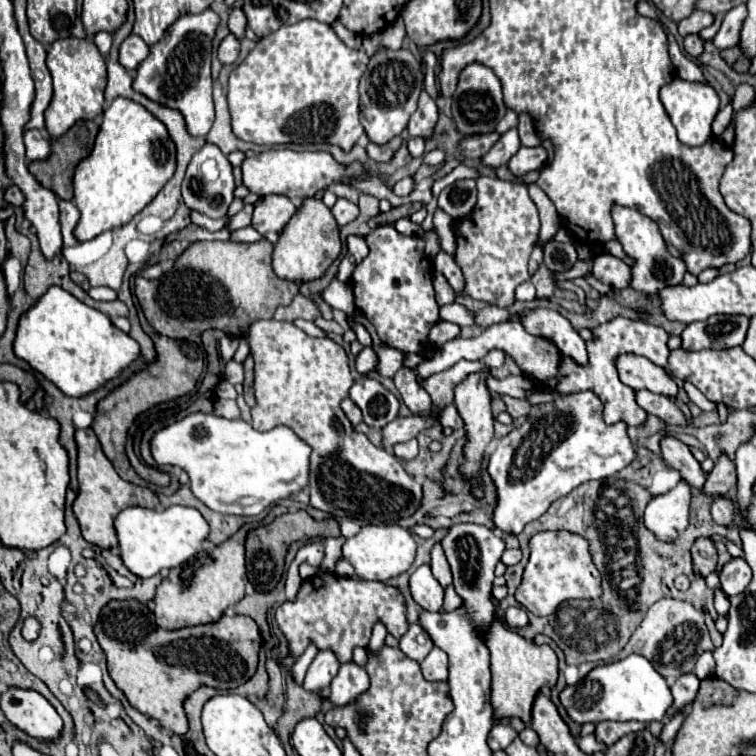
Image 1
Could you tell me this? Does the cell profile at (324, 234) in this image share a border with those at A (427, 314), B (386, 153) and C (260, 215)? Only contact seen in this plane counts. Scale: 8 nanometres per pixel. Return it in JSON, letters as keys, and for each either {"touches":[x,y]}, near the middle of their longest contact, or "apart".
{"A":"apart","B":"apart","C":{"touches":[289,221]}}

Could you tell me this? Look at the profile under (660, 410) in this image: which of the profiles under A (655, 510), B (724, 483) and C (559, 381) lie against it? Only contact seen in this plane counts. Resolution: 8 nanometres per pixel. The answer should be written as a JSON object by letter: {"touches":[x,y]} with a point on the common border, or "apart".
{"A":"apart","B":"apart","C":{"touches":[638,404]}}

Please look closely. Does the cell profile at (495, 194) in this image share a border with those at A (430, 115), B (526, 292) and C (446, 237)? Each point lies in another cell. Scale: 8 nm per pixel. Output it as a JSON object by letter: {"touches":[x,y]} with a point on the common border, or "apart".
{"A":"apart","B":{"touches":[517,287]},"C":{"touches":[454,237]}}

